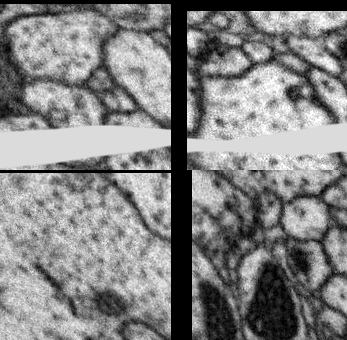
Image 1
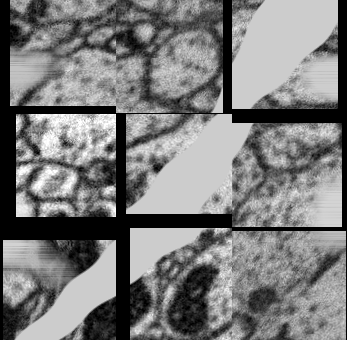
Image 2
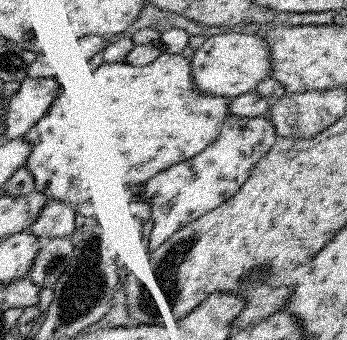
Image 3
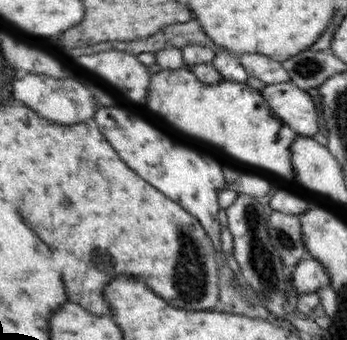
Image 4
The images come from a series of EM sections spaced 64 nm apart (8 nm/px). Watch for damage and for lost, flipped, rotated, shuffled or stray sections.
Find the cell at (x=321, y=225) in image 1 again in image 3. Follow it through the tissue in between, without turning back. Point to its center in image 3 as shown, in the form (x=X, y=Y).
(x=56, y=222)

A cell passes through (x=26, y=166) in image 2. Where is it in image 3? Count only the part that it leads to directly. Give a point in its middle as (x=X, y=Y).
(x=3, y=218)

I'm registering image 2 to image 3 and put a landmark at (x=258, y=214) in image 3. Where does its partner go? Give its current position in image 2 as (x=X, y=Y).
(x=261, y=245)

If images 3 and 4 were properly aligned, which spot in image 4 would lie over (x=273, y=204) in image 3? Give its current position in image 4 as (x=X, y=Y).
(x=103, y=191)

